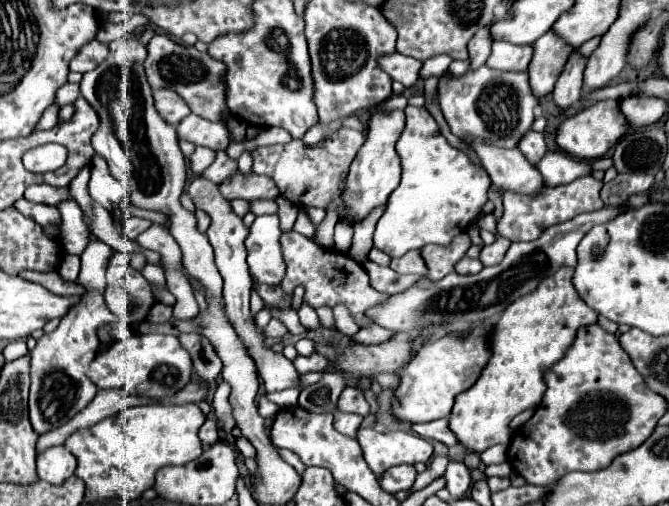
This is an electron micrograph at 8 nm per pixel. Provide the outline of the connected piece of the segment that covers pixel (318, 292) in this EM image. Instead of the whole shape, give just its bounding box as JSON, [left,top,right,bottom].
[280,231,388,327]

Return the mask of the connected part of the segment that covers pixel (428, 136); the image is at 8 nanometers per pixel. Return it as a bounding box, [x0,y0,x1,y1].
[374,107,490,257]

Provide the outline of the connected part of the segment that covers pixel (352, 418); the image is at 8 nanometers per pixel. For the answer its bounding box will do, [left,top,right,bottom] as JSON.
[334,411,362,439]

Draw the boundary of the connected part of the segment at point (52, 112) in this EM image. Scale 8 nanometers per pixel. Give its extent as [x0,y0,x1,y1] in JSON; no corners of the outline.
[36,105,60,131]

